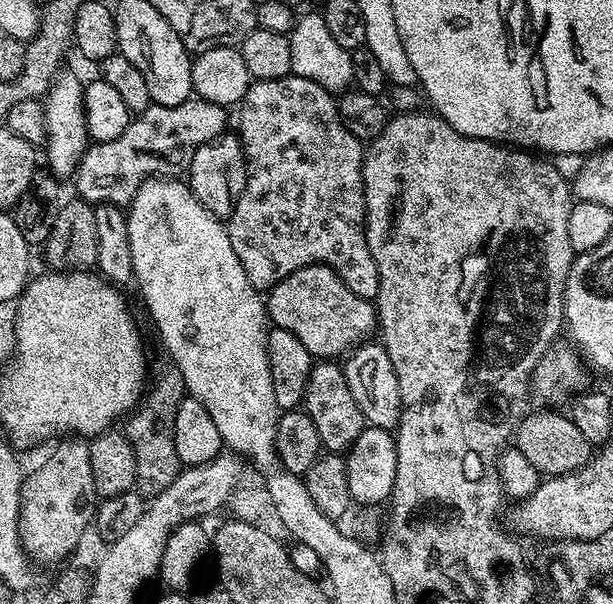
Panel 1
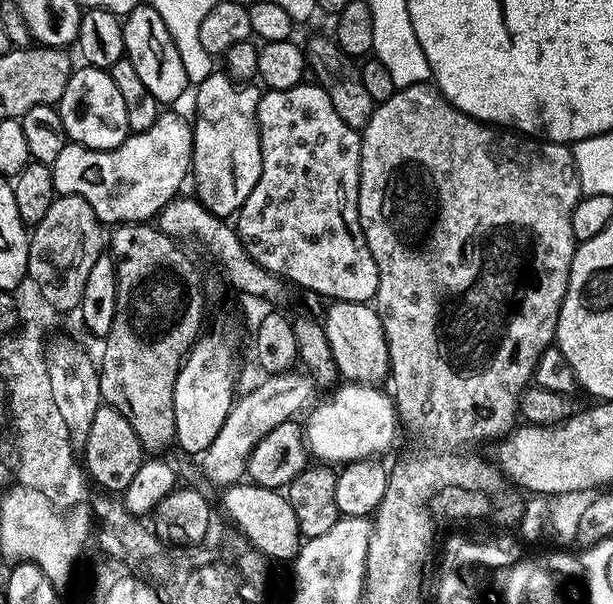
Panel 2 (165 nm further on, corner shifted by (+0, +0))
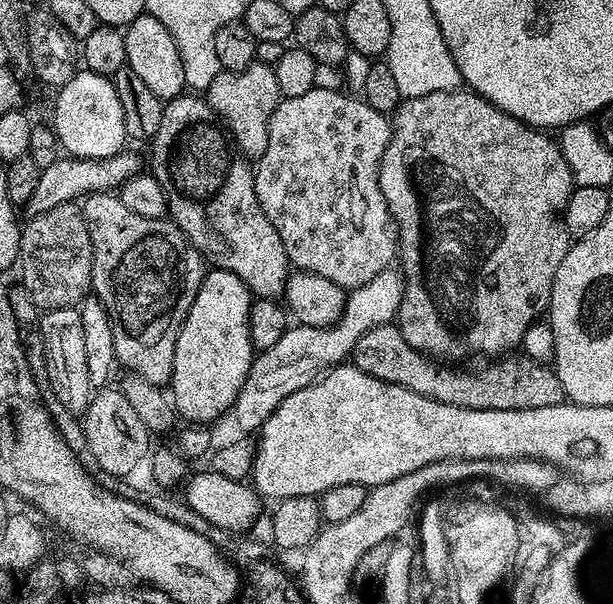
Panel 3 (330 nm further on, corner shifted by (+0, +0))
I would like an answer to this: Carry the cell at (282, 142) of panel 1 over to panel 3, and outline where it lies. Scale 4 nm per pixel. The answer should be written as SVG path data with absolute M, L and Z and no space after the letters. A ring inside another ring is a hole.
M317 86L306 90L306 94L298 94L298 98L283 97L276 105L276 109L270 114L270 134L266 142L266 150L258 158L254 175L258 202L266 214L266 218L270 218L274 230L278 230L278 238L282 238L282 246L286 246L288 262L293 269L313 272L322 278L330 278L330 282L334 282L338 287L351 290L370 282L370 278L374 278L374 274L385 271L391 265L388 263L397 259L398 240L394 235L394 224L388 215L388 207L380 189L379 177L380 159L391 137L392 125L385 113L374 110L362 98L356 97L355 100L354 97L347 96L344 92L335 92L332 88Z

